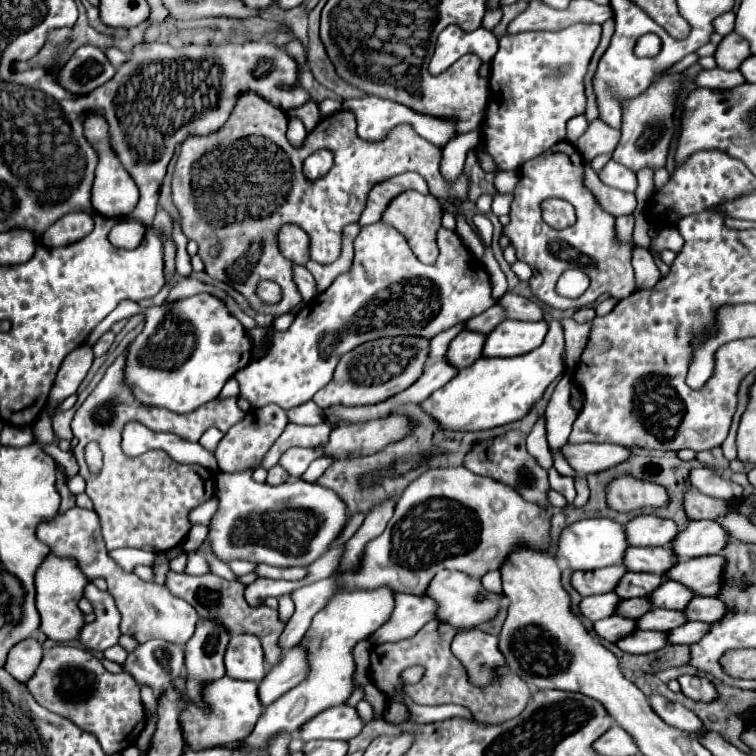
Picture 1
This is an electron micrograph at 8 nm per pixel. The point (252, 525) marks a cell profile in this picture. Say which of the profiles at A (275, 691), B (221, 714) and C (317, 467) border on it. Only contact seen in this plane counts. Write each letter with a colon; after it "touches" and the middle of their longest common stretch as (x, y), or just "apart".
A: apart
B: apart
C: touches (307, 480)

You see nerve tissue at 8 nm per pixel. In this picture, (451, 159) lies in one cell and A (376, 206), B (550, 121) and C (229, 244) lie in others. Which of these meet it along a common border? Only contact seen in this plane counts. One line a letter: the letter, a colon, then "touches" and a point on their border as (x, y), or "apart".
A: apart
B: touches (480, 135)
C: touches (440, 171)

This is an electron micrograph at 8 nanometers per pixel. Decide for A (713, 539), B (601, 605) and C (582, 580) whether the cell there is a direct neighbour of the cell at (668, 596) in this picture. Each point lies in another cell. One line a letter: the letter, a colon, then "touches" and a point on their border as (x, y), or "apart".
A: apart
B: apart
C: apart

